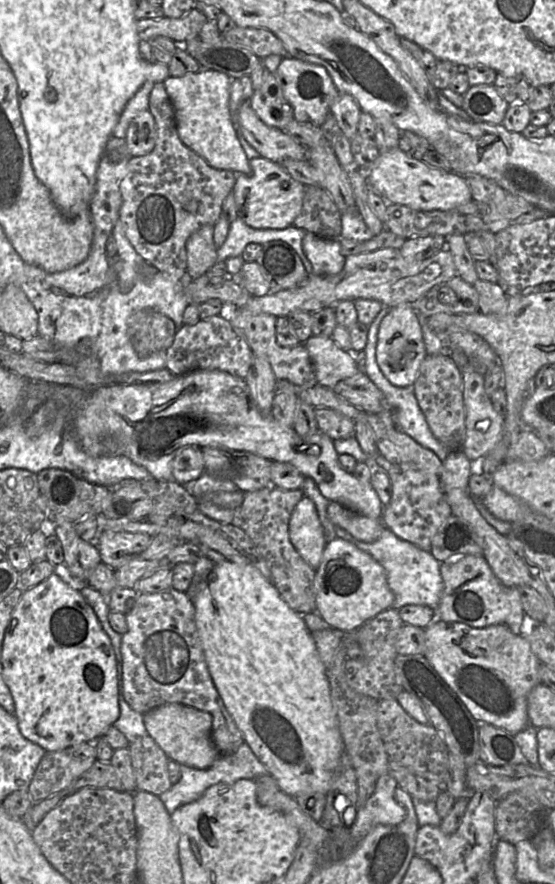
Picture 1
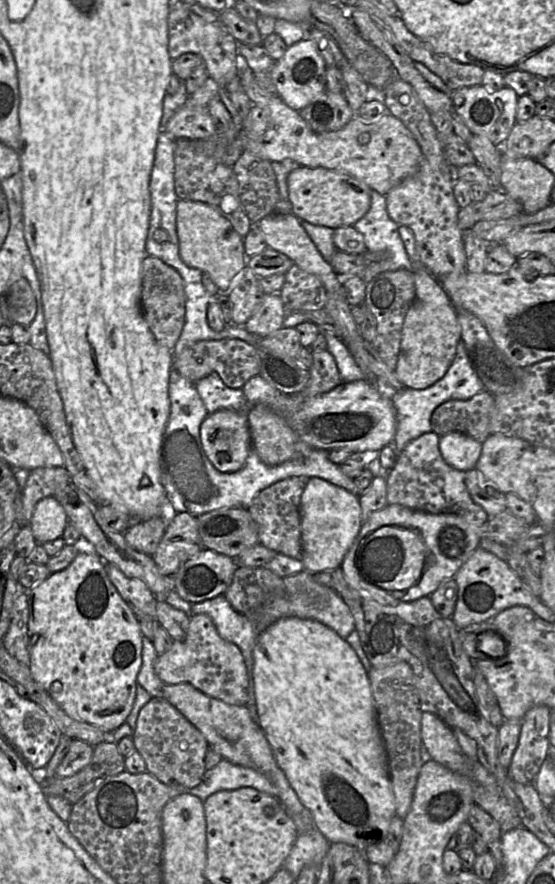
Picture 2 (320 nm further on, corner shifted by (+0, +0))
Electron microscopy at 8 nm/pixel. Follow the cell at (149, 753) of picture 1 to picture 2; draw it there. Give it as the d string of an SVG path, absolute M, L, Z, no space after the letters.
M152 697L141 708L137 717L136 727L131 736L136 751L138 751L146 763L146 771L162 783L176 789L189 791L202 781L206 772L204 759L209 749L209 744L203 734L165 698Z

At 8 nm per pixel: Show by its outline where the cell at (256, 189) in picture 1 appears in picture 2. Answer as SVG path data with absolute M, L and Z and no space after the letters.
M298 166L287 177L288 199L293 214L301 221L338 228L350 226L362 218L371 205L372 189L363 181L339 170Z

